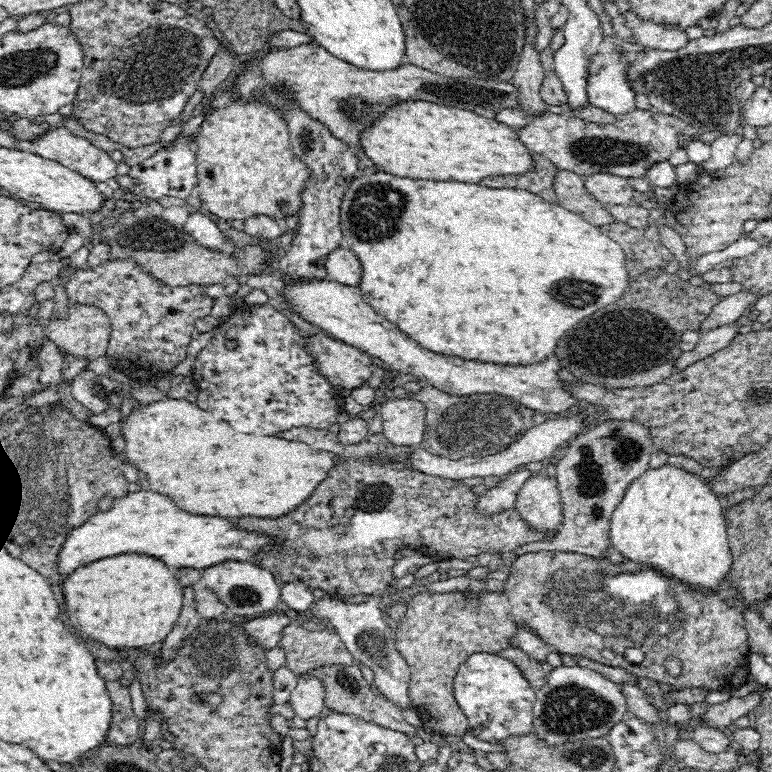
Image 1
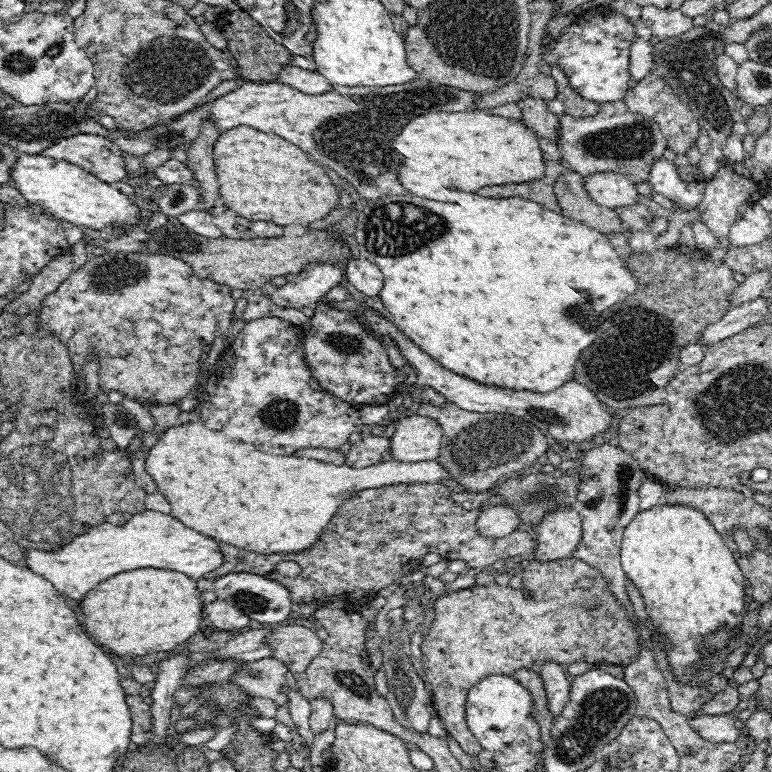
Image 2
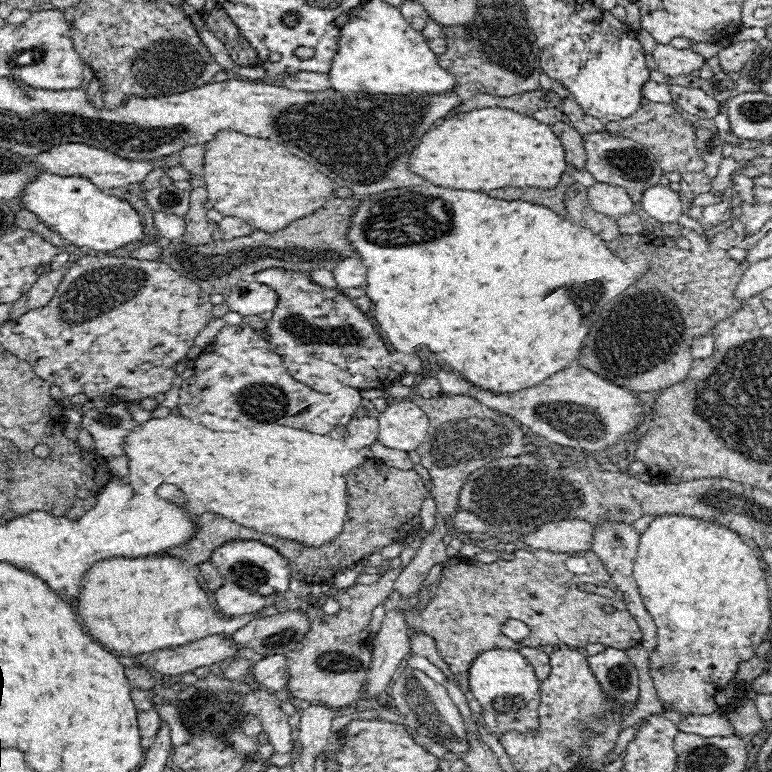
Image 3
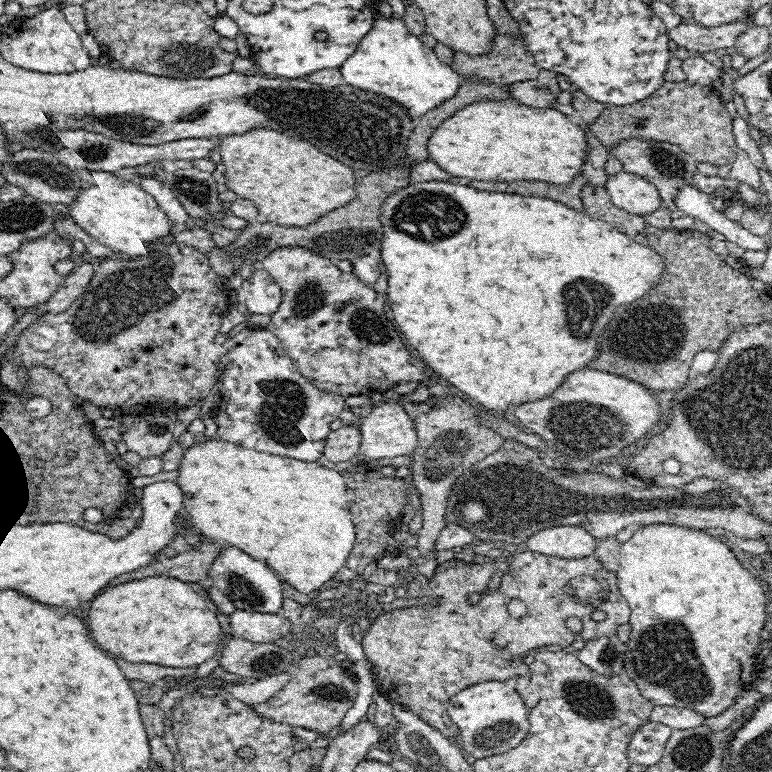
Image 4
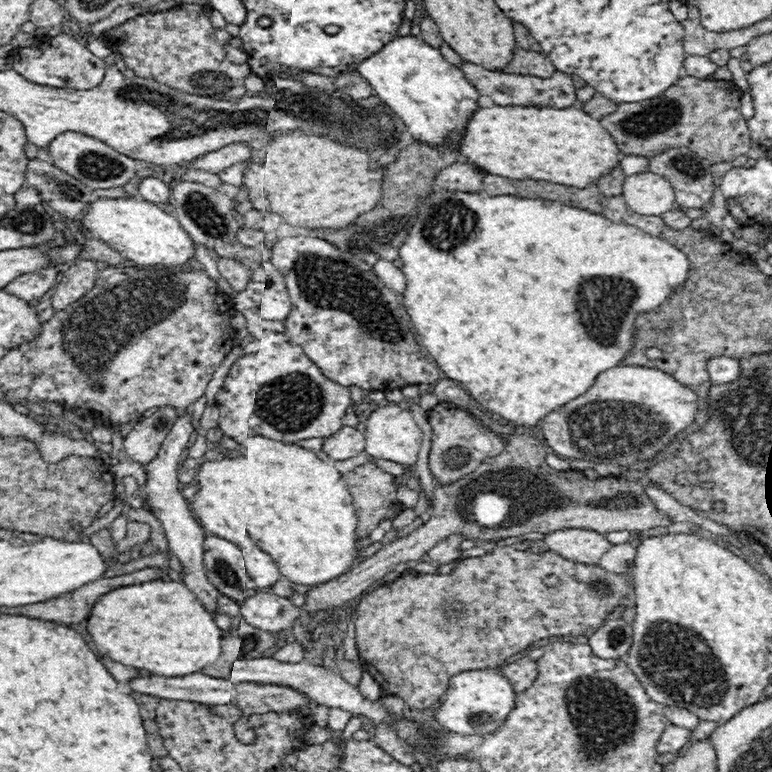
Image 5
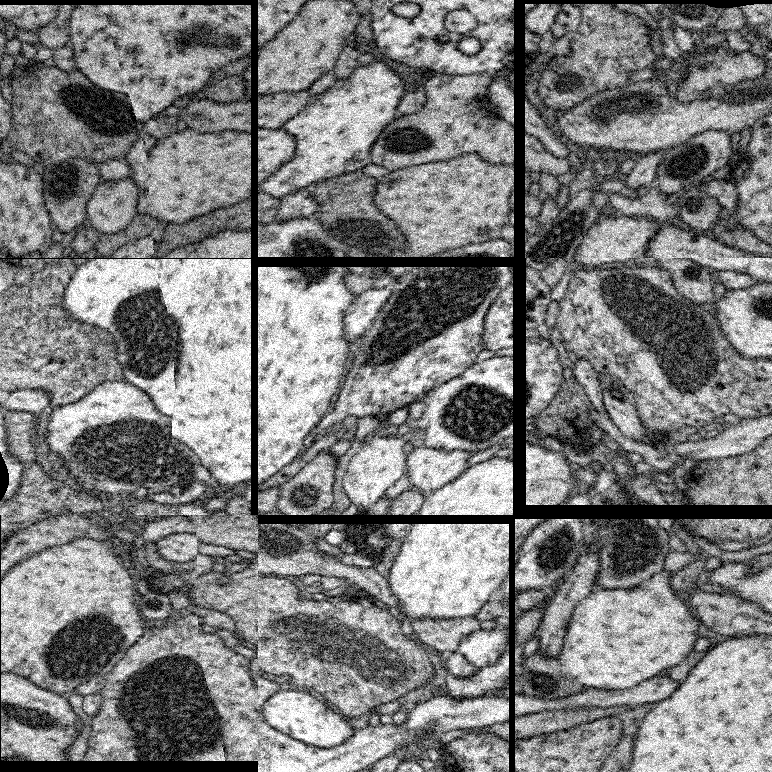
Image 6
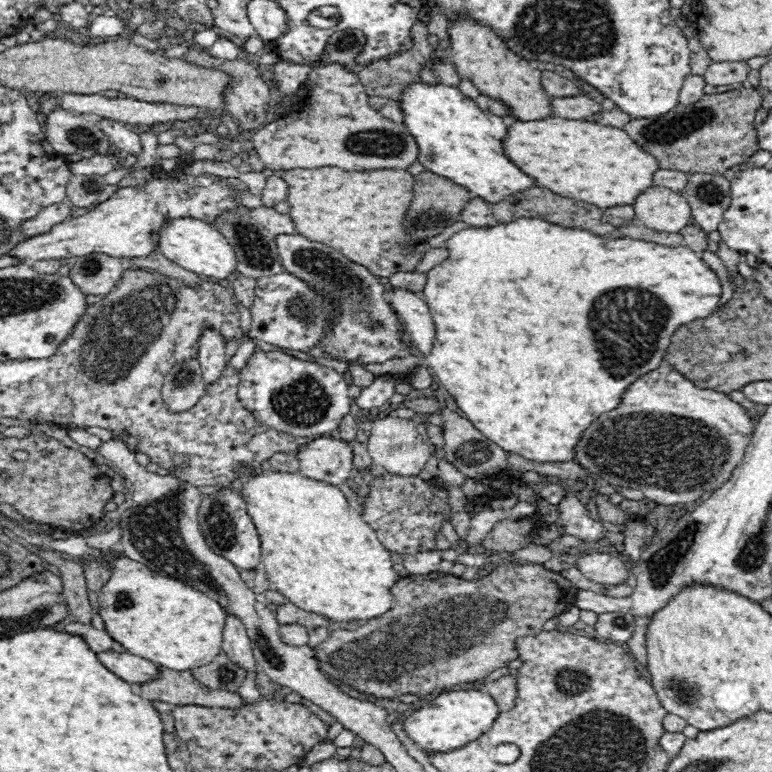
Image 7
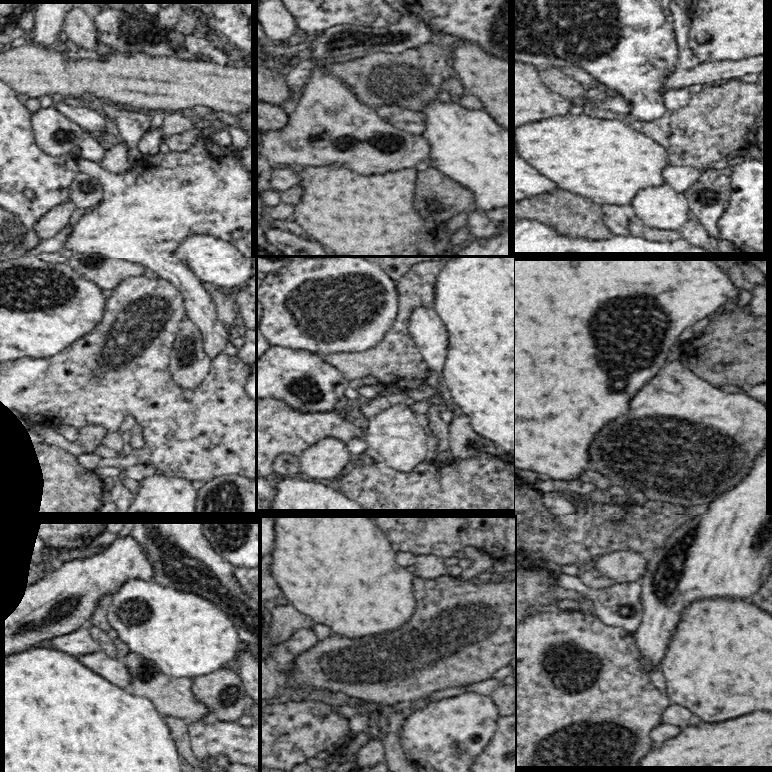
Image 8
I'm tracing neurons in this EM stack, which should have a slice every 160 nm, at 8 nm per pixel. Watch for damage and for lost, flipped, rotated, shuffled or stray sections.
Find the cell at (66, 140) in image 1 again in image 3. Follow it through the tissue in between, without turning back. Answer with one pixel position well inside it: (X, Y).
(105, 170)

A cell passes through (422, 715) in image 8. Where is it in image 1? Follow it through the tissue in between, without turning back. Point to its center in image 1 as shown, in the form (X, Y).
(498, 700)

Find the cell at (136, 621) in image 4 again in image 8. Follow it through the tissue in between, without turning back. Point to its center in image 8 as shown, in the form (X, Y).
(185, 634)

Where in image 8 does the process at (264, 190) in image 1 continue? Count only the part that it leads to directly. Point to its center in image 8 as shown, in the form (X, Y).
(372, 219)

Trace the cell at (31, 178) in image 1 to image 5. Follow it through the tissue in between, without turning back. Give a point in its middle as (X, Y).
(143, 233)

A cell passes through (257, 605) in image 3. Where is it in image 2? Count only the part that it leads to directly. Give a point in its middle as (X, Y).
(224, 617)

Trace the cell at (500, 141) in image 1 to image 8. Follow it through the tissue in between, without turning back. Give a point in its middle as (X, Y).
(605, 160)

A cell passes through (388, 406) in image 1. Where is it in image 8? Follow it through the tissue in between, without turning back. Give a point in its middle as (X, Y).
(396, 435)

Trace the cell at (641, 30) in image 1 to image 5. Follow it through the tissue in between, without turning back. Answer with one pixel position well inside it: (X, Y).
(699, 42)

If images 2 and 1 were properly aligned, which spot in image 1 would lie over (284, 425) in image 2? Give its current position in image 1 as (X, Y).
(275, 409)

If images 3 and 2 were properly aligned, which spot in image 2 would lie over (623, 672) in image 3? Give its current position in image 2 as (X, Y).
(617, 685)

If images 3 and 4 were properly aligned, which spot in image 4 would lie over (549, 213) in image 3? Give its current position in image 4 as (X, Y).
(555, 202)

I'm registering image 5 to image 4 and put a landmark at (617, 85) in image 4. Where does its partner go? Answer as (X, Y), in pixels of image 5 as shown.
(624, 82)

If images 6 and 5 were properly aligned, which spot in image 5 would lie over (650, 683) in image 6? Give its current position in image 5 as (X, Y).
(137, 674)

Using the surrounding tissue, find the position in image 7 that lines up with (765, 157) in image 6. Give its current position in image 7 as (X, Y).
(16, 141)

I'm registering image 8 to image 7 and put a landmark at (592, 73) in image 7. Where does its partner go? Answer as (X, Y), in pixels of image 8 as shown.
(583, 68)

